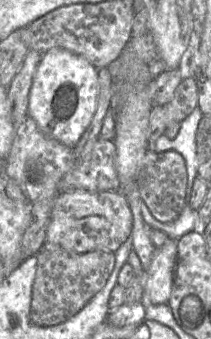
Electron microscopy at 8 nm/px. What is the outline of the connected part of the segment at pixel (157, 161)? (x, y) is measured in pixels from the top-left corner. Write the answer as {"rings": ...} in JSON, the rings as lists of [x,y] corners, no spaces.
{"rings":[[[147,150],[137,171],[136,184],[142,200],[155,219],[169,223],[179,217],[186,205],[187,183],[185,160],[178,152],[170,150],[156,153]]]}

